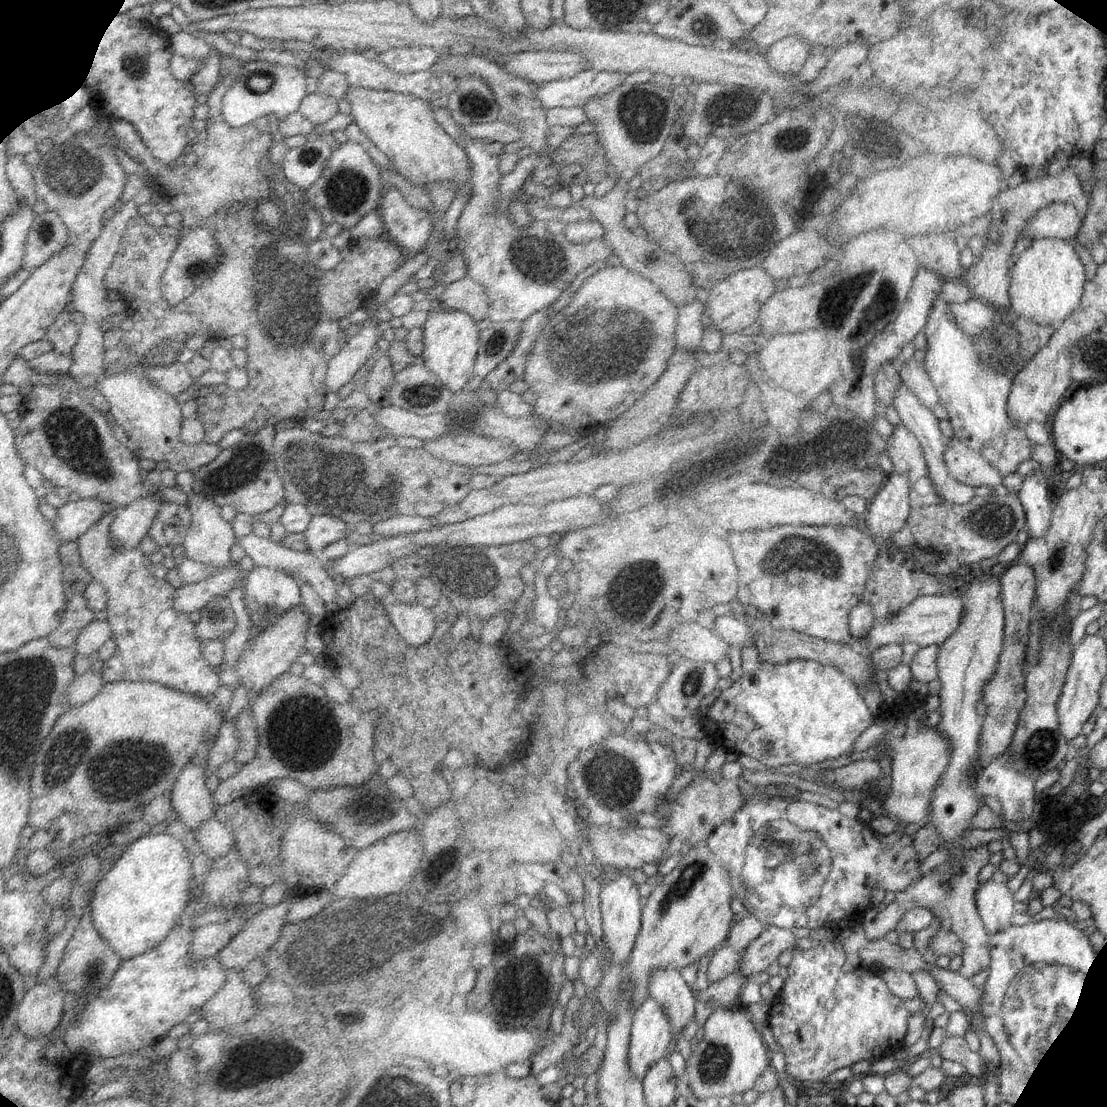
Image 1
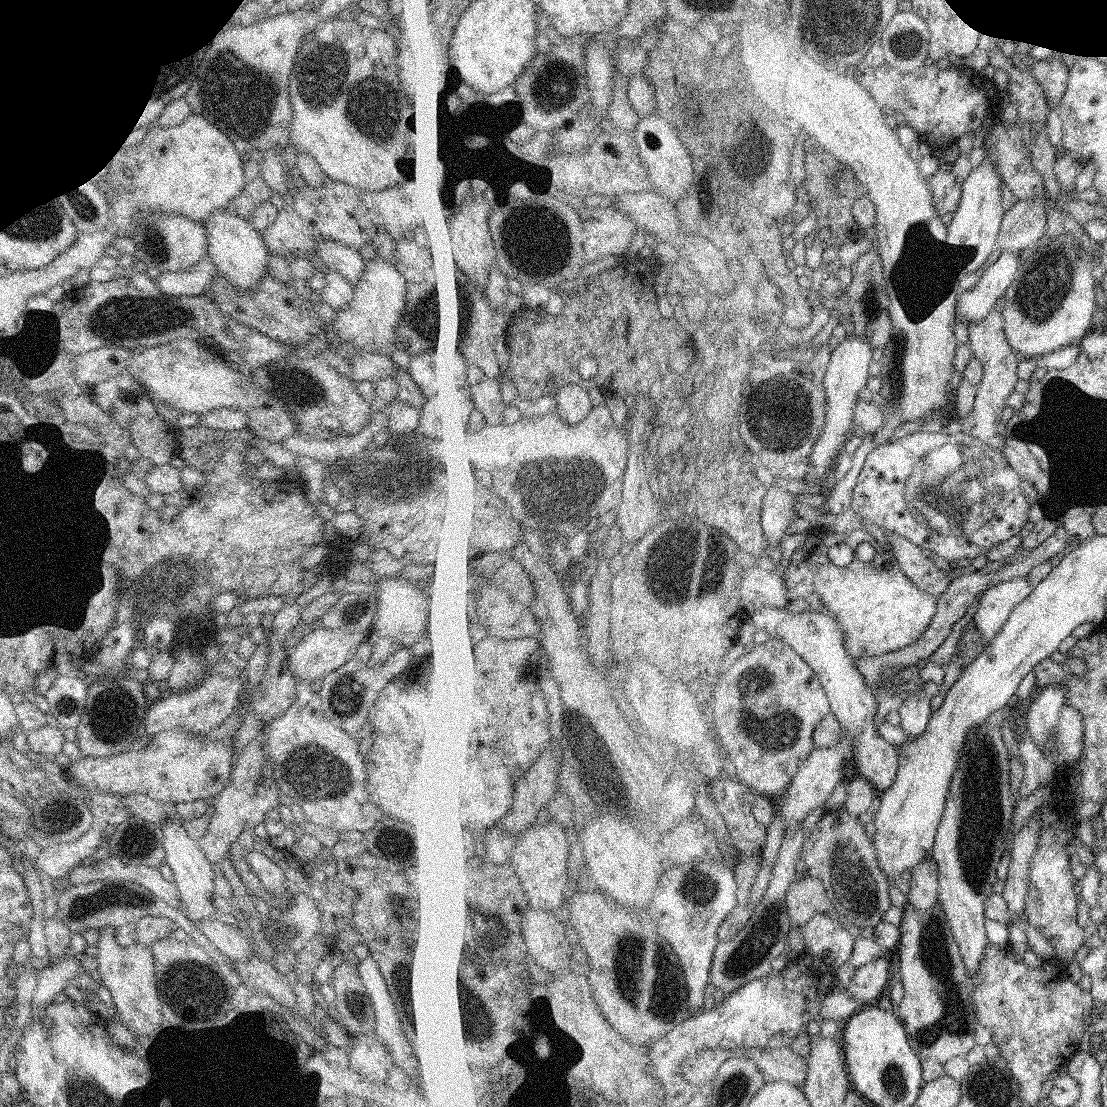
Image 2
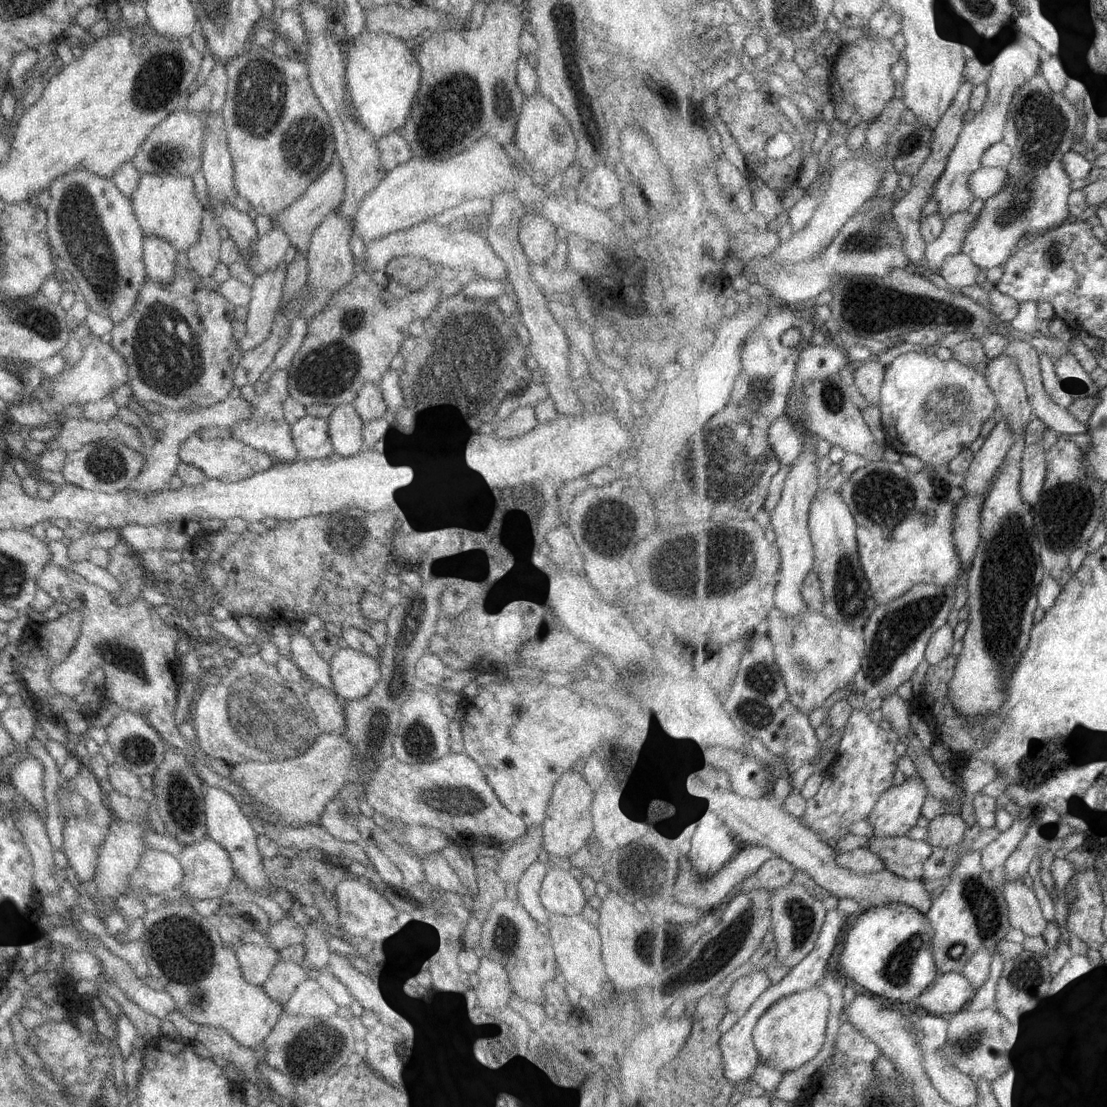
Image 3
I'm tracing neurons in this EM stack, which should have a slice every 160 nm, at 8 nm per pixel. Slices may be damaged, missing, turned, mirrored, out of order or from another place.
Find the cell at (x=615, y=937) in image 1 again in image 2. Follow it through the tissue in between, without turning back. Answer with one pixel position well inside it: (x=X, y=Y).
(x=850, y=366)

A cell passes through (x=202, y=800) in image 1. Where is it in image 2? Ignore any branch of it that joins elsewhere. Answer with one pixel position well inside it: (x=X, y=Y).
(x=345, y=214)

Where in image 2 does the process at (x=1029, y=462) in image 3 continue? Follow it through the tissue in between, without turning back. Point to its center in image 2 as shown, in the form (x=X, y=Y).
(x=996, y=606)

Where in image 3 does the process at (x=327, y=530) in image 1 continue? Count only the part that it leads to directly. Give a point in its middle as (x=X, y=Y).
(x=345, y=427)

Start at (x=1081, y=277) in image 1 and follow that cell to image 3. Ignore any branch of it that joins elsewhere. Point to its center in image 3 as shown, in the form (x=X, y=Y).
(x=792, y=1033)

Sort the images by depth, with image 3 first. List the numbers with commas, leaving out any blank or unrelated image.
3, 2, 1

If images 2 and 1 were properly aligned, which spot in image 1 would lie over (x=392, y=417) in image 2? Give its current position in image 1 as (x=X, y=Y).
(x=273, y=511)

